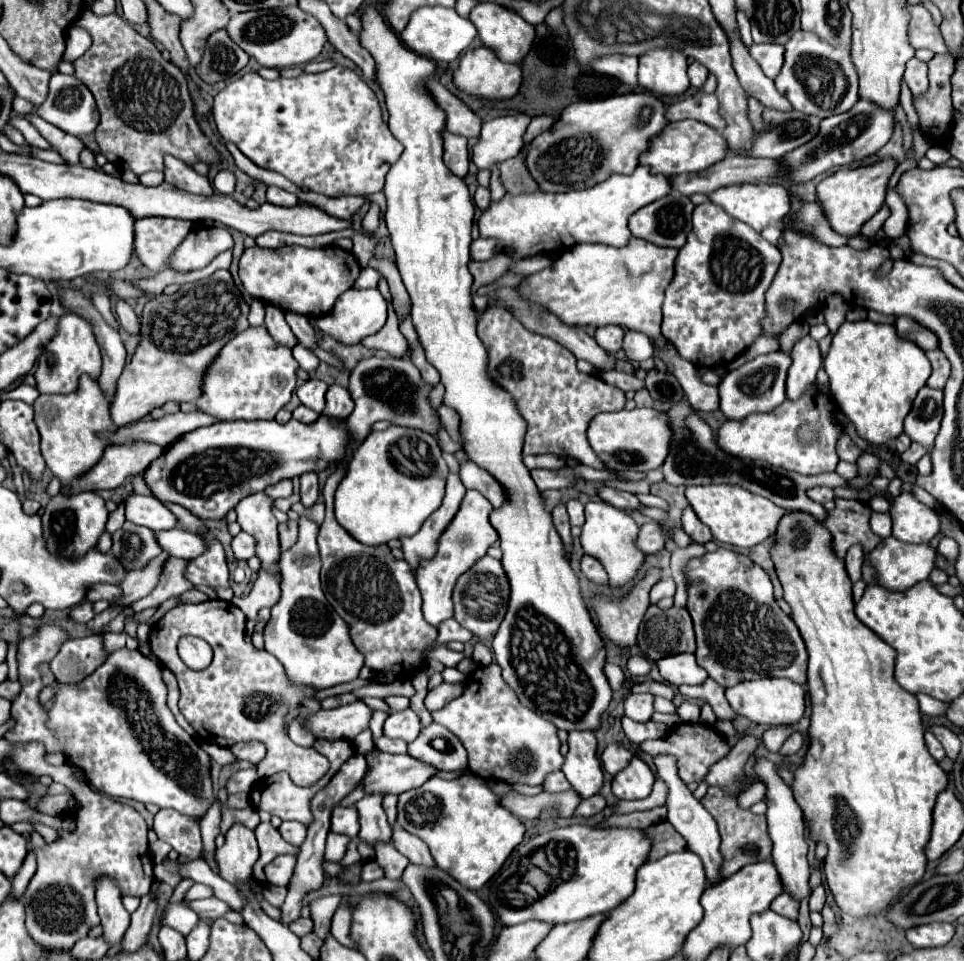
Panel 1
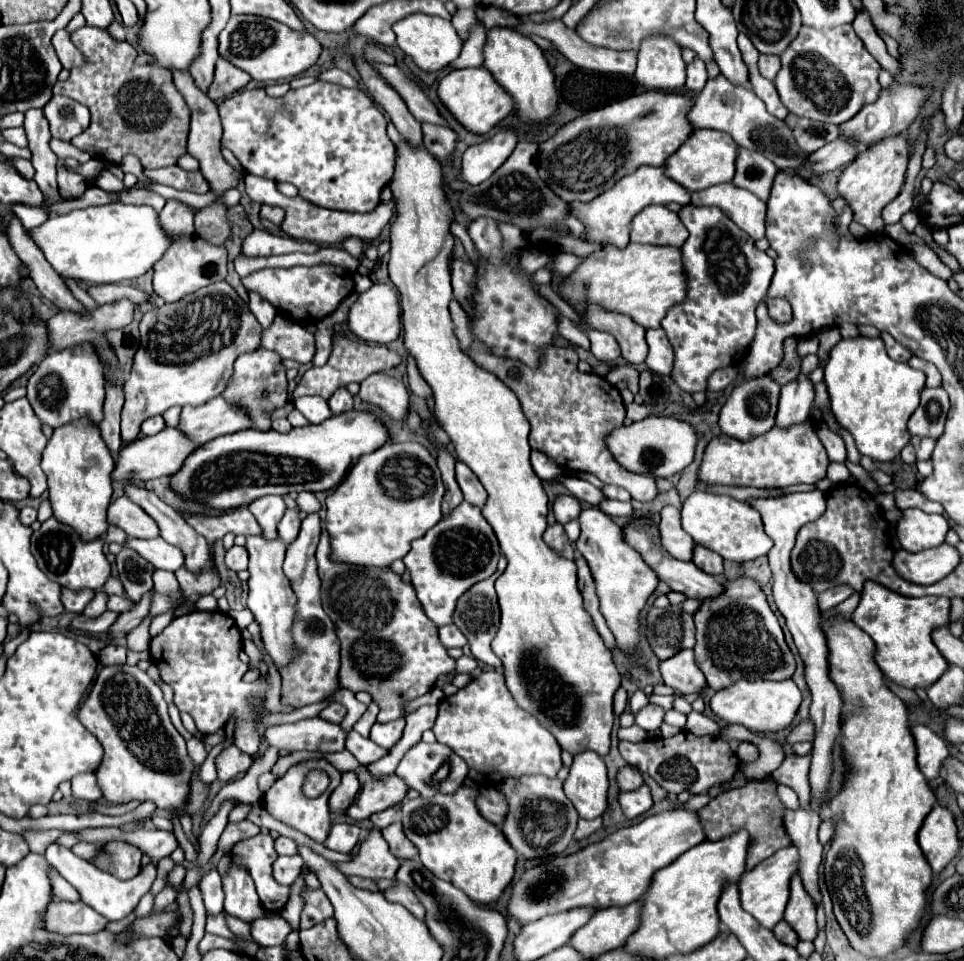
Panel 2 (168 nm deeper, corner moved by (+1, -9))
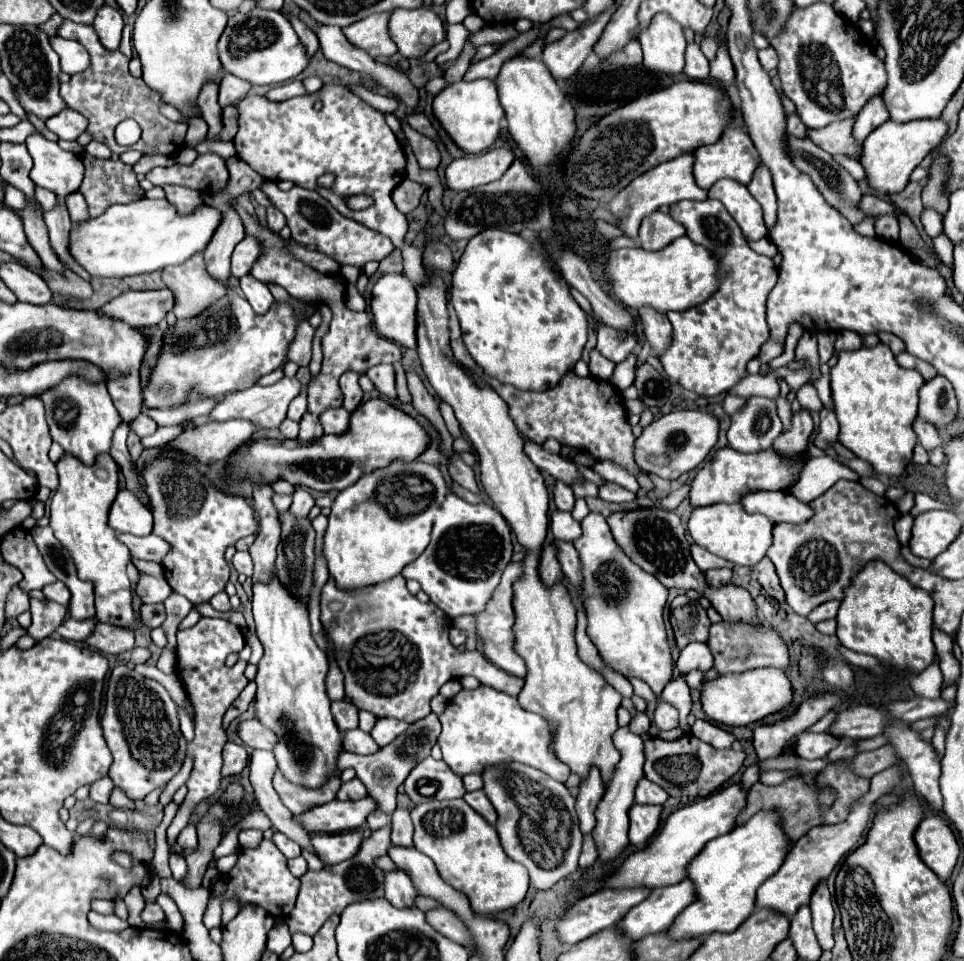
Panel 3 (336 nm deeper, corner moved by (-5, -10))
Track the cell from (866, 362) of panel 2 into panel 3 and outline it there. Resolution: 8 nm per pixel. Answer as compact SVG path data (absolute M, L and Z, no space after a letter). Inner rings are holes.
M876 344L872 348L860 348L854 352L838 352L838 364L830 370L832 376L832 400L840 422L840 442L852 450L858 458L872 464L878 474L898 476L904 472L906 464L912 460L912 450L918 442L912 422L918 412L918 390L926 382L922 374L906 370L896 362L896 356L886 344Z

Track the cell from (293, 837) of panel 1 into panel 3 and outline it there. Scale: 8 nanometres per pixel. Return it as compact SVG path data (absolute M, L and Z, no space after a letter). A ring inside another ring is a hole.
M276 832L274 834L274 844L280 848L280 852L286 856L286 858L296 858L296 856L300 856L302 854L302 850L298 848L298 844L294 844L292 840L288 840L284 834L280 834L280 832Z

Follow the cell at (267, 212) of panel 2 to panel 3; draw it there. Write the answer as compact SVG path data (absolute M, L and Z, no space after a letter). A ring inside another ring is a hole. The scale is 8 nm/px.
M270 206L270 208L266 208L266 214L268 214L268 228L272 232L280 232L286 226L286 218L282 212L278 212L278 208Z

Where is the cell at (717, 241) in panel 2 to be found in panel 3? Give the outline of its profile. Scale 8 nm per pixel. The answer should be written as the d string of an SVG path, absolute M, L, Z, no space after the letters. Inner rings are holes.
M682 200L670 206L670 216L684 224L686 236L692 242L708 248L718 260L720 286L706 302L684 312L668 312L674 334L660 362L666 374L682 388L706 398L720 396L746 376L746 364L758 356L760 346L768 340L764 306L776 284L778 268L772 258L748 246L742 230L726 208L722 208L720 200Z

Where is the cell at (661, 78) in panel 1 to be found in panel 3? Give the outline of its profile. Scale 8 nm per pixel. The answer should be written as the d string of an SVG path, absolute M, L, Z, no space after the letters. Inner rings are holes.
M666 14L654 16L652 24L640 34L644 66L652 72L676 76L684 70L686 40L682 26Z

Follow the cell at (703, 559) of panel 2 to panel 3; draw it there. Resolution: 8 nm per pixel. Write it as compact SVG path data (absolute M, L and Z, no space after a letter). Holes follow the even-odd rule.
M716 568L716 570L706 572L706 582L710 586L722 586L722 584L726 584L730 580L730 576L732 576L730 568Z

